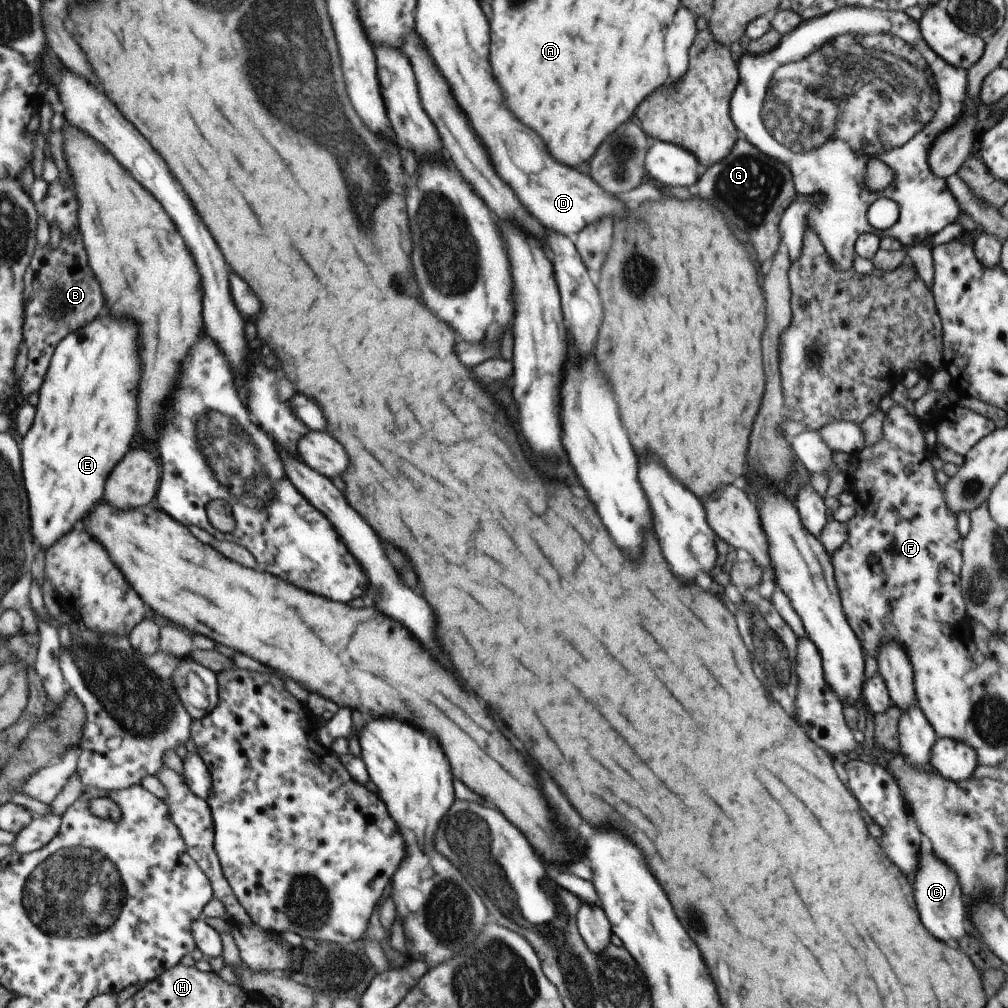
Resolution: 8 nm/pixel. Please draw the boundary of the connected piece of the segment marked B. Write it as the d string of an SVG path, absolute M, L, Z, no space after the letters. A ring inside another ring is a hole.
M78 230L71 235L62 235L56 250L50 250L48 245L36 248L29 261L24 274L24 296L28 296L24 342L28 346L28 361L20 380L20 390L26 396L41 390L46 370L62 338L96 320L104 308L104 296L88 266L83 237Z

